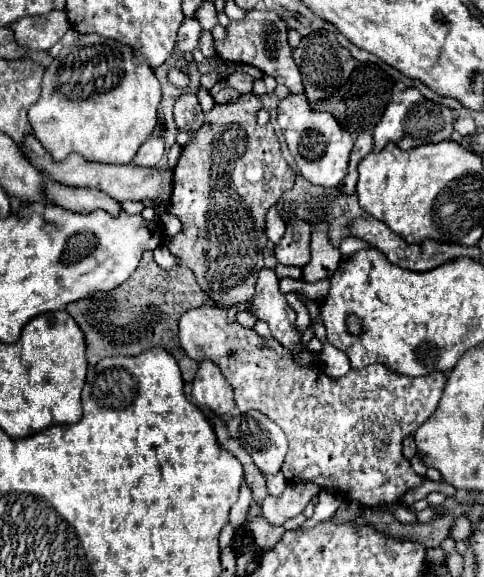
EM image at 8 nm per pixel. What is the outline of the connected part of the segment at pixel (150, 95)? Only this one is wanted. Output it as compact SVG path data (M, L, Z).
M86 34L64 46L52 60L42 80L42 94L30 106L28 120L34 136L54 156L62 160L72 152L82 154L86 160L102 164L128 164L132 162L140 144L152 134L158 120L160 106L160 84L154 72L144 62L136 62L134 52L116 40L104 36Z

